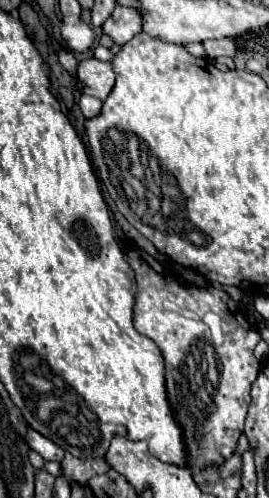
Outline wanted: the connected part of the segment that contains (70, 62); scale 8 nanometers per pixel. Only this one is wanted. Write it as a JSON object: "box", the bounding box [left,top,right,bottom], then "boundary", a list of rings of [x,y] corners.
{"box":[58,48,77,75],"boundary":[[[61,48],[58,53],[59,62],[69,73],[73,73],[75,75],[75,71],[77,71],[77,61],[75,61],[75,57],[73,57],[73,53],[64,48]]]}

